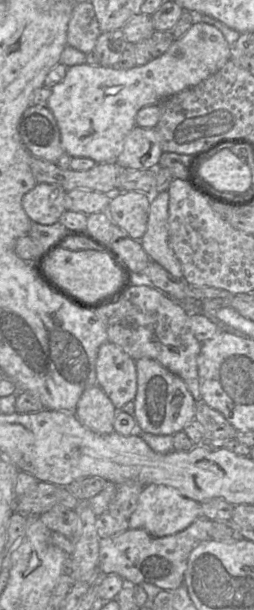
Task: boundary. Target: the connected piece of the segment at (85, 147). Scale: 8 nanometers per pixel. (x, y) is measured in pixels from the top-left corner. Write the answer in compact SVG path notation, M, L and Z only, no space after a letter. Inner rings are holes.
M193 23L160 57L130 69L93 66L87 63L67 68L62 81L51 88L47 107L53 113L61 145L70 157L90 158L96 164L116 161L127 134L136 126L137 112L195 86L232 59L232 47L213 25Z

